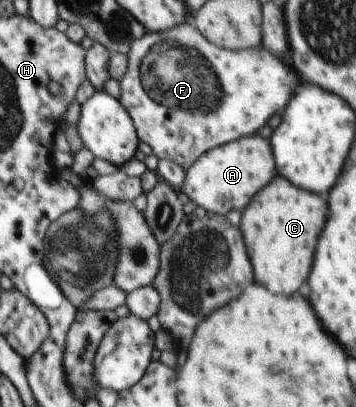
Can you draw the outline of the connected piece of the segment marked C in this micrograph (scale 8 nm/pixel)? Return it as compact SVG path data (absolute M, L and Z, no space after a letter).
M280 174L246 206L239 229L243 234L247 254L256 280L272 292L292 294L306 282L318 234L326 220L326 202L312 192L296 188Z

